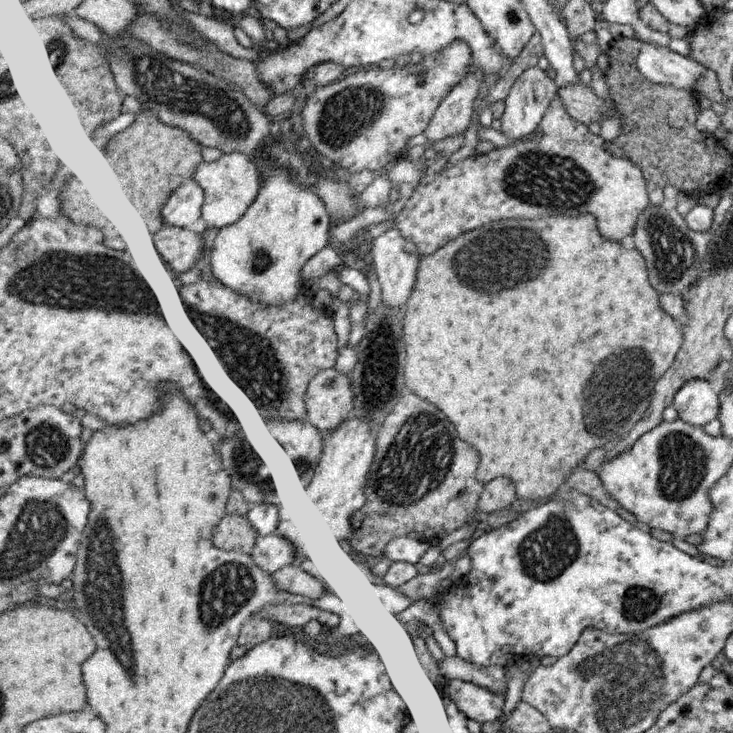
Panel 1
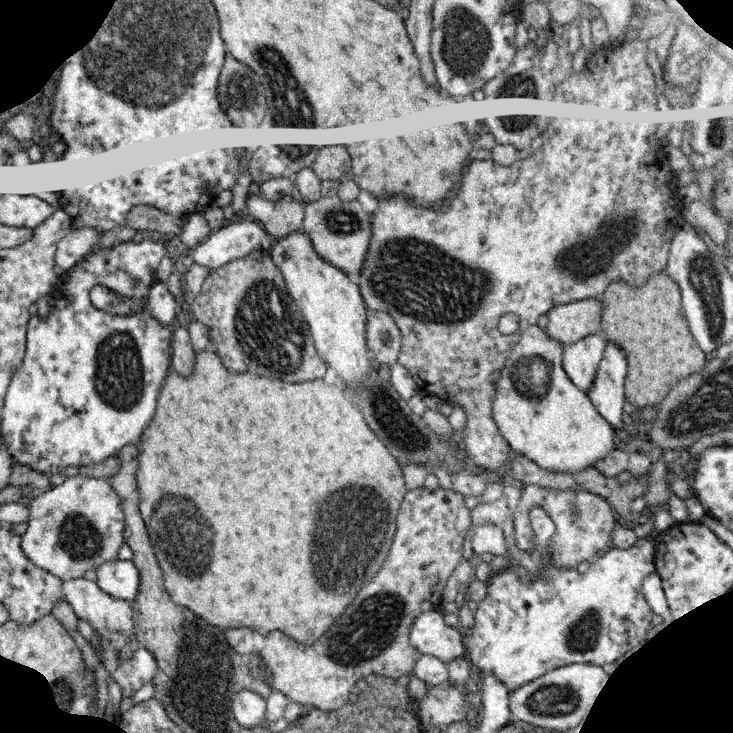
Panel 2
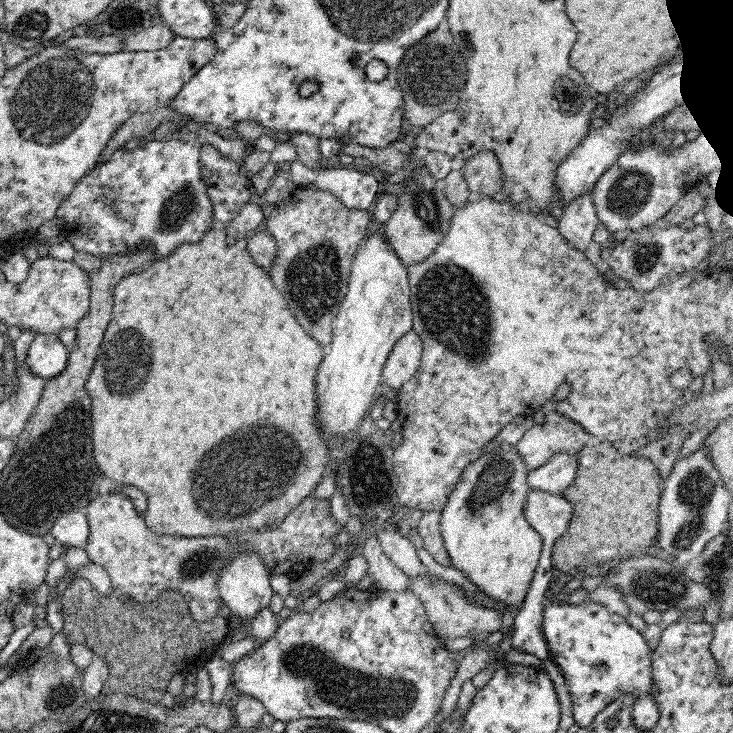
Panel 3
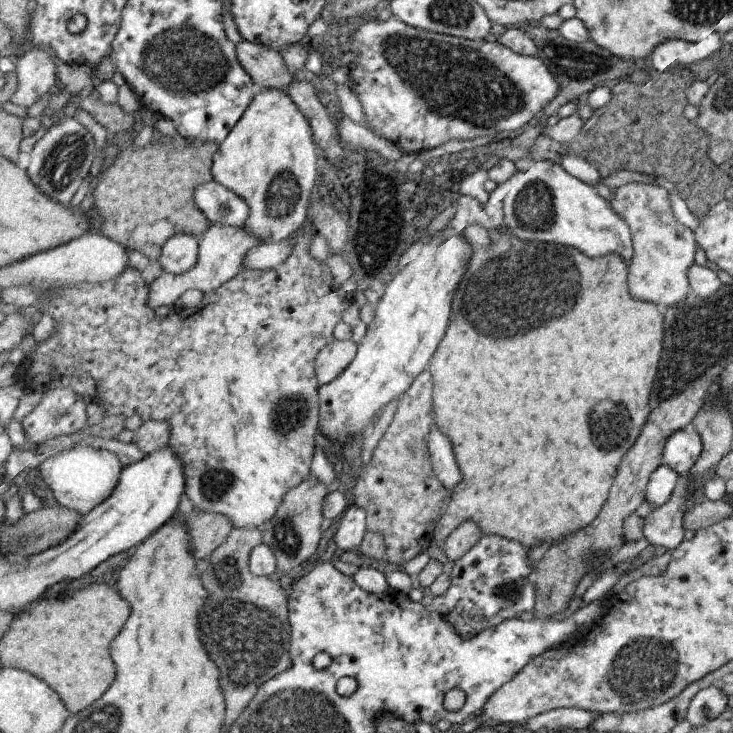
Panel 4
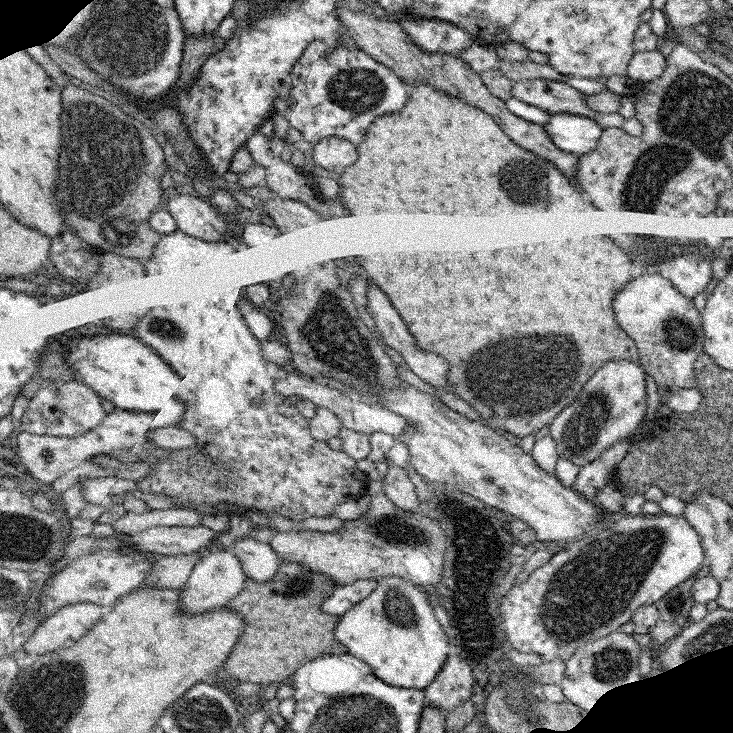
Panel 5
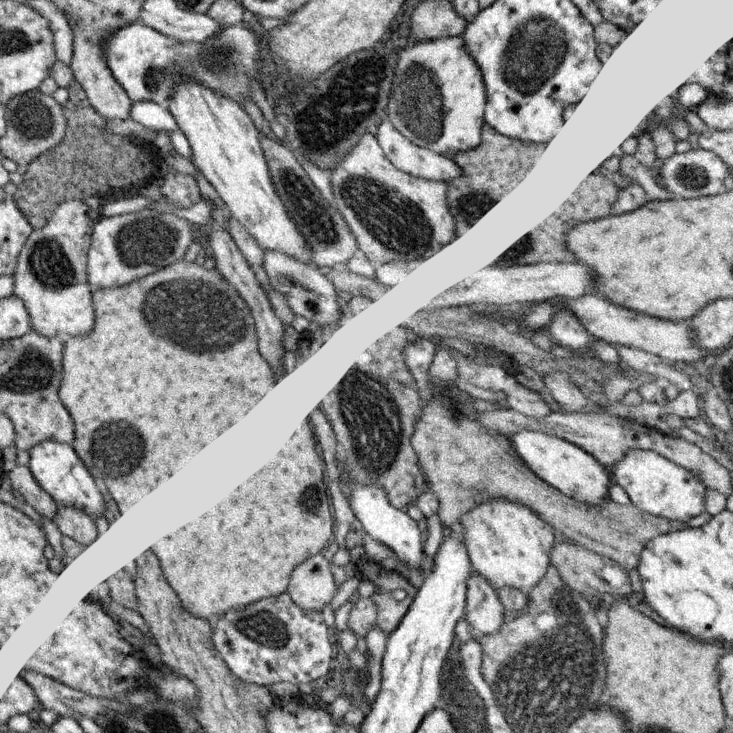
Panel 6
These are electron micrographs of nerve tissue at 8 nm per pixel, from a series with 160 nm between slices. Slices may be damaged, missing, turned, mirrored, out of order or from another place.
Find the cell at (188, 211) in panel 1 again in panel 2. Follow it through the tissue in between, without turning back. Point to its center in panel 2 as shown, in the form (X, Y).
(604, 396)

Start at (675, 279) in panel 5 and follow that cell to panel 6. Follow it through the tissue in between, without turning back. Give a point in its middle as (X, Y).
(7, 319)

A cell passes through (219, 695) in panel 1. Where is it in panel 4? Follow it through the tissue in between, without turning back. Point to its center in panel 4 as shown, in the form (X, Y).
(298, 732)

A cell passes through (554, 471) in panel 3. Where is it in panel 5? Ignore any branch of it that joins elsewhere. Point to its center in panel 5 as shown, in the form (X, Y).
(260, 561)

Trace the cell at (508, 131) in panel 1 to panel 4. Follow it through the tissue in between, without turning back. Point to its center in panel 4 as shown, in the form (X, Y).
(543, 203)

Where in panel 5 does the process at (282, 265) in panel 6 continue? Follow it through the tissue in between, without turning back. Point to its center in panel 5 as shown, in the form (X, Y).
(361, 414)

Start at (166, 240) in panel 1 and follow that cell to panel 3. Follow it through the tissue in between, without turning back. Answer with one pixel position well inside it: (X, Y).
(556, 434)

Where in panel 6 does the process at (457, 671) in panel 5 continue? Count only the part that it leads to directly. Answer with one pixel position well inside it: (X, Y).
(432, 20)

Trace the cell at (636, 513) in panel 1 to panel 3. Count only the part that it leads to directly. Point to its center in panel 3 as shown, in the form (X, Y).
(55, 293)

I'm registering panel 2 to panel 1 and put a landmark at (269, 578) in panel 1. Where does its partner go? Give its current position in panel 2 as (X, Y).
(272, 172)

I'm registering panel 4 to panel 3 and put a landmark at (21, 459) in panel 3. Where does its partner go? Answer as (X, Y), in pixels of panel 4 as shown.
(732, 334)

